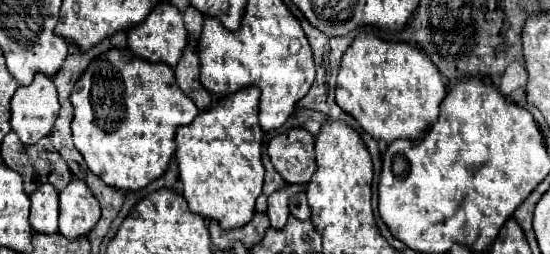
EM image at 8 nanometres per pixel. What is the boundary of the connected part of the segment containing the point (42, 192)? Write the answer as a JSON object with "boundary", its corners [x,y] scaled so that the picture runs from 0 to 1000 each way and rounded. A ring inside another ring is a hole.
{"boundary":[[[78,724],[56,764],[56,850],[53,850],[56,898],[78,921],[104,913],[104,858],[107,858],[104,748],[93,724]]]}

